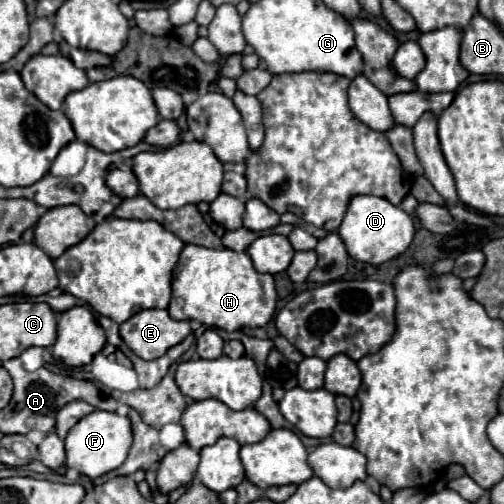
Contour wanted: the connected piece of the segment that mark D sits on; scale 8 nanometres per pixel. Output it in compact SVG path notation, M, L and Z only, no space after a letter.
M358 195L350 201L344 221L338 227L338 233L340 237L344 237L344 245L348 245L350 257L370 265L380 265L398 257L410 247L414 239L414 223L408 213L392 205L390 201L374 195Z

